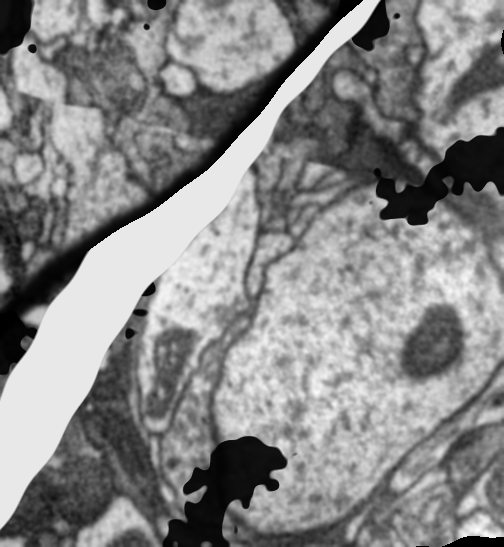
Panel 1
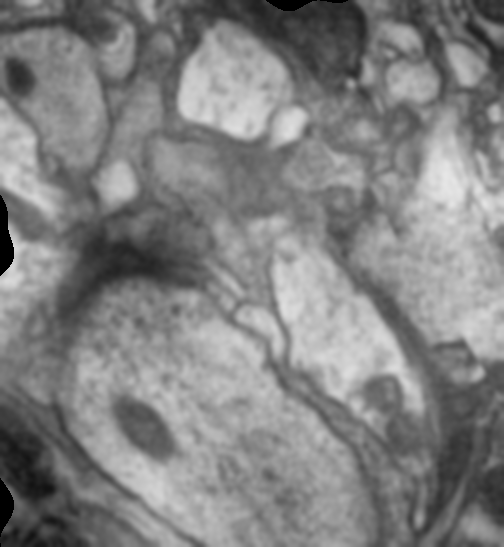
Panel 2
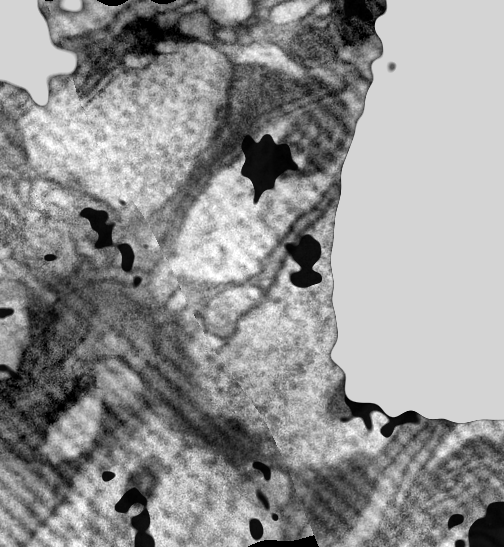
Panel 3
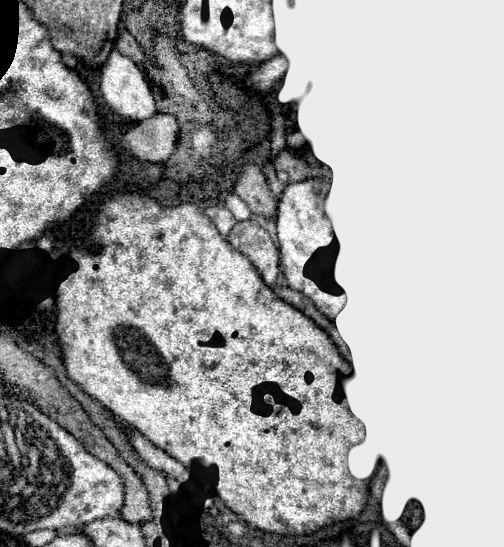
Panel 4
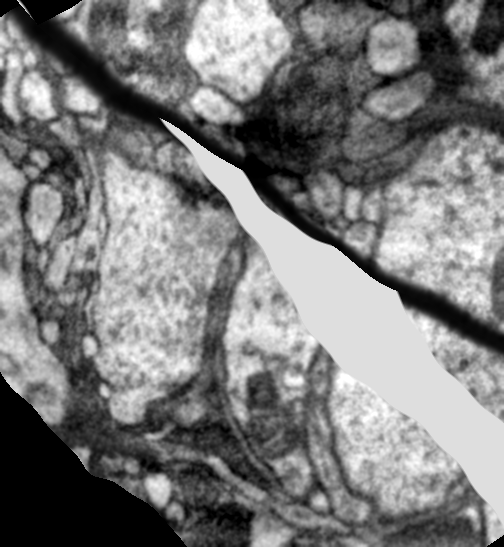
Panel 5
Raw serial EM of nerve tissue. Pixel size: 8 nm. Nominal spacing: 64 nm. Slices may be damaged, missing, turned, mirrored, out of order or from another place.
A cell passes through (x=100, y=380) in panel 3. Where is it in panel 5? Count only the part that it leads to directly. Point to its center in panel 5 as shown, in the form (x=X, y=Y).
(x=399, y=99)

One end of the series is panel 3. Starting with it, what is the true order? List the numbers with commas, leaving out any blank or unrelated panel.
3, 4, 5, 2, 1

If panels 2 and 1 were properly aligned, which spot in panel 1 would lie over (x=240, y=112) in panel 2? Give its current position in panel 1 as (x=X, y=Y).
(x=233, y=62)

